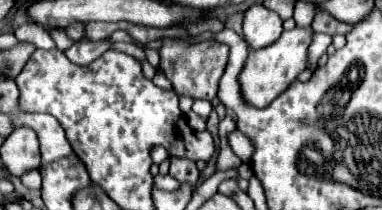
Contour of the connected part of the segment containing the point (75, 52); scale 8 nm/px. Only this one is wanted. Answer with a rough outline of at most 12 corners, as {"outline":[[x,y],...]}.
{"outline":[[108,37],[100,41],[76,41],[68,59],[90,65],[112,47]]}

